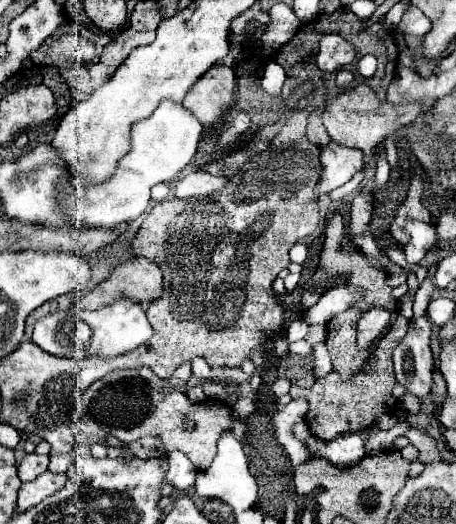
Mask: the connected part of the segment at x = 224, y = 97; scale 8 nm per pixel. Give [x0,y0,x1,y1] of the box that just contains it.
[184,65,236,129]

